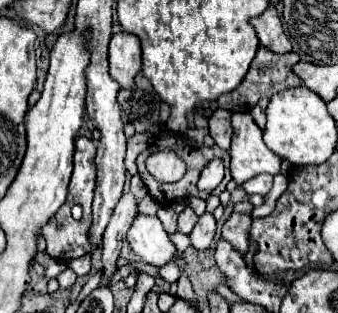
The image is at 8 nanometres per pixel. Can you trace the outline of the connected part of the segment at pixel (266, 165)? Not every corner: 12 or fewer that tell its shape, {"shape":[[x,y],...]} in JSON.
{"shape":[[232,113],[232,179],[278,175],[282,159],[264,145],[250,113]]}

